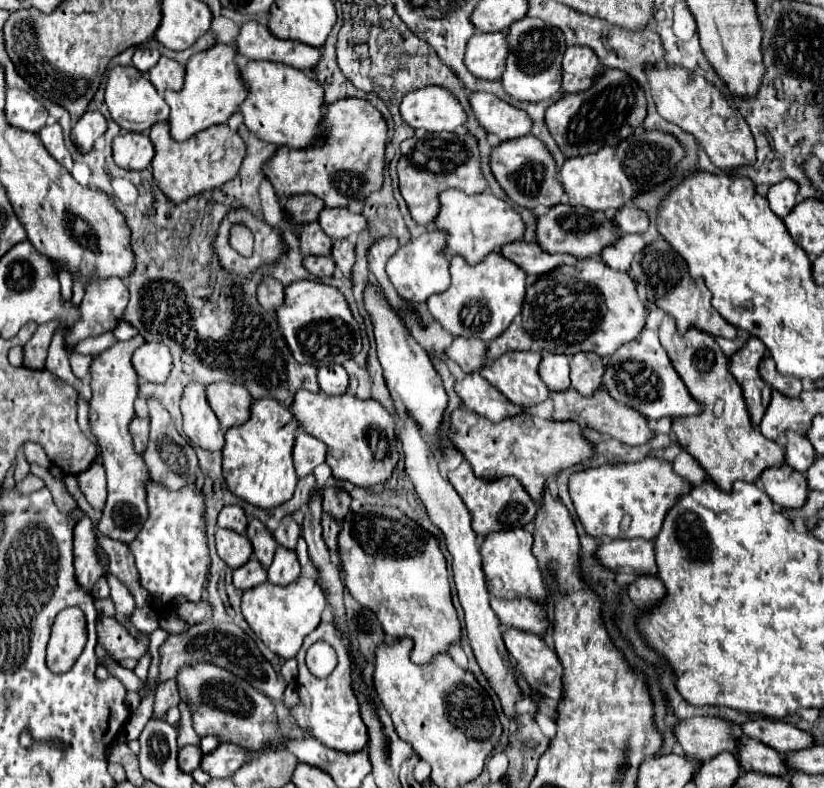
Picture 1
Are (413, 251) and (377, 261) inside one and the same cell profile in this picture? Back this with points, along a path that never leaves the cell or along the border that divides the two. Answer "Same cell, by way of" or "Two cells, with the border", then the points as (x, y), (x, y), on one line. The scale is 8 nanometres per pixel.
Two cells, with the border (401, 245), (387, 263), (386, 272), (399, 297), (402, 297), (403, 301), (411, 303), (412, 306)

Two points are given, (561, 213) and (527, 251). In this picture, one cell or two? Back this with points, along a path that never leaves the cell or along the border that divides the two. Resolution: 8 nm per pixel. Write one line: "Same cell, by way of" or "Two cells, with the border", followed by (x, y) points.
Two cells, with the border (536, 241), (540, 245), (540, 248), (542, 248), (542, 250), (545, 250), (548, 254), (569, 254), (572, 255), (575, 259), (577, 259)

